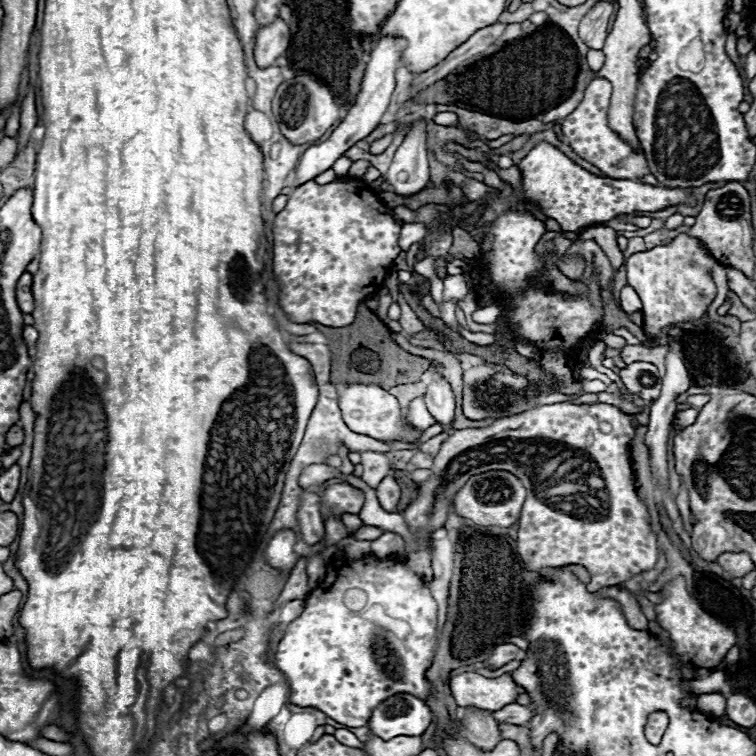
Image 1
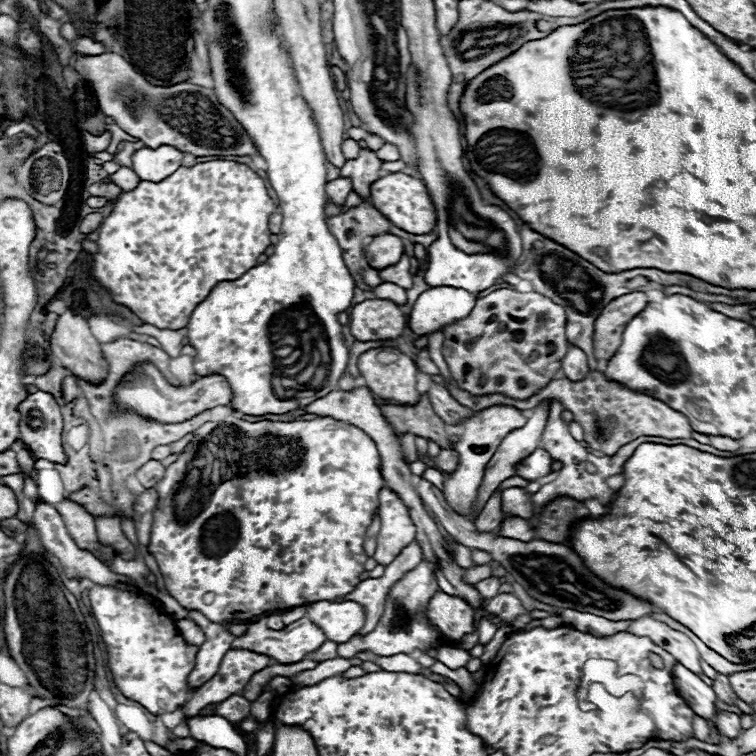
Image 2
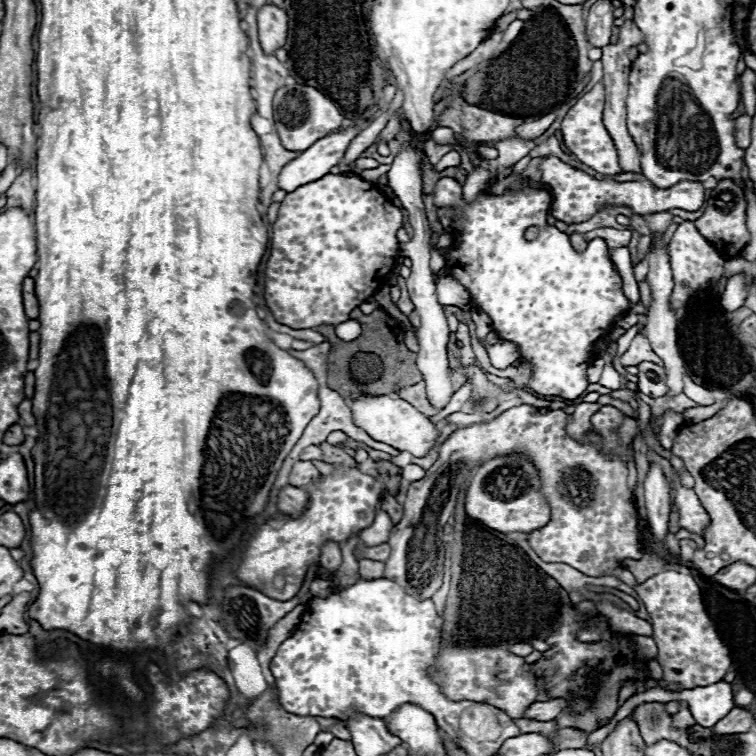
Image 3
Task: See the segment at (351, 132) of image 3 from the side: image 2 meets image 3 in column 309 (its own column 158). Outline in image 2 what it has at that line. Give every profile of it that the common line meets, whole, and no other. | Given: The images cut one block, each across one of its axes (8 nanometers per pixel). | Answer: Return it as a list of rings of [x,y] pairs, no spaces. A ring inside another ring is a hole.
[[[160,146],[156,150],[152,148],[142,148],[134,154],[134,172],[138,174],[140,180],[148,182],[160,182],[172,176],[176,168],[182,166],[184,154],[172,146]]]

